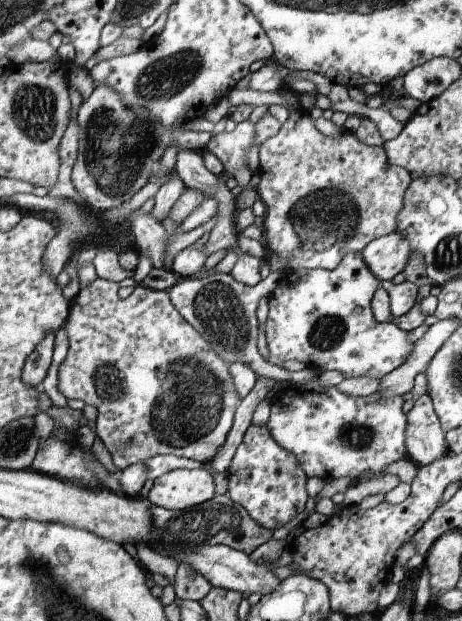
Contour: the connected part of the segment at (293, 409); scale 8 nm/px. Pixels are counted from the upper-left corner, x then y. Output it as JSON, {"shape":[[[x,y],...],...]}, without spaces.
{"shape":[[[319,380],[313,381],[304,385],[290,384],[289,388],[281,388],[276,392],[276,399],[271,402],[271,411],[269,421],[266,427],[269,429],[273,440],[278,442],[280,447],[292,452],[296,459],[299,461],[300,467],[305,471],[307,477],[317,476],[328,482],[333,479],[350,478],[354,484],[368,481],[369,479],[376,479],[387,474],[387,468],[391,463],[405,458],[405,427],[407,426],[407,416],[403,414],[403,399],[401,397],[395,397],[390,399],[381,399],[371,402],[363,402],[363,399],[356,396],[346,395],[337,390],[337,387],[325,387]]]}

